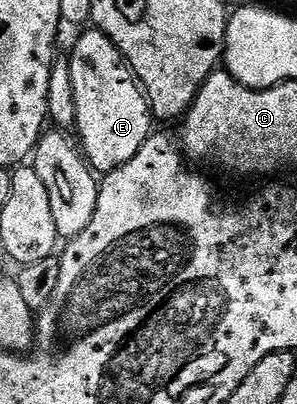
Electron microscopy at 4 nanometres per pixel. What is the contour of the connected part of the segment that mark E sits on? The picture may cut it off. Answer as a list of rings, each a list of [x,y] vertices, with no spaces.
[[[88,28],[75,42],[75,47],[69,51],[71,71],[73,72],[73,100],[75,101],[75,126],[79,130],[78,141],[81,143],[81,153],[87,160],[87,165],[100,175],[110,170],[121,168],[141,152],[141,144],[153,133],[151,107],[143,97],[143,88],[135,81],[131,66],[123,58],[123,53],[105,36],[94,28]]]

